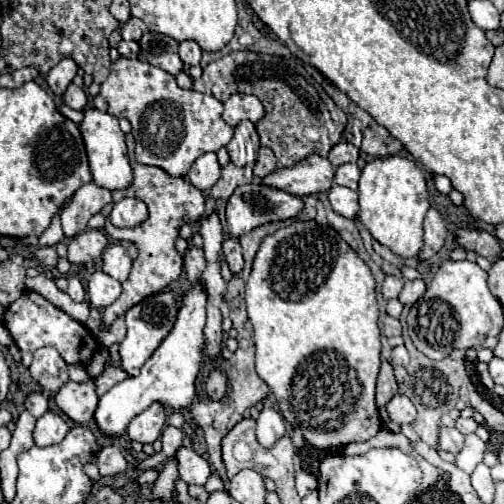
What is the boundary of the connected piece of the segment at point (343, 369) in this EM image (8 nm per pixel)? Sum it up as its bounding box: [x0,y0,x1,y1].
[244,219,382,449]

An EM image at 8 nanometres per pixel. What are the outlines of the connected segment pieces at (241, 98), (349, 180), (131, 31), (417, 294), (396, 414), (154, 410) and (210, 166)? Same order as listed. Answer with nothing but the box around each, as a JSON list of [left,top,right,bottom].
[[222,95,264,127],[334,163,360,191],[122,17,144,41],[398,279,426,305],[386,395,416,425],[128,403,166,443],[186,153,220,191]]

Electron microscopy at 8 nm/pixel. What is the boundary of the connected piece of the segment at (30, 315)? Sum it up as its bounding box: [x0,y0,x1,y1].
[4,291,100,369]

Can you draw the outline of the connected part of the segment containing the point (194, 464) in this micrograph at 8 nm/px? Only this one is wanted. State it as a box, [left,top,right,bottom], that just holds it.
[176,447,212,485]

